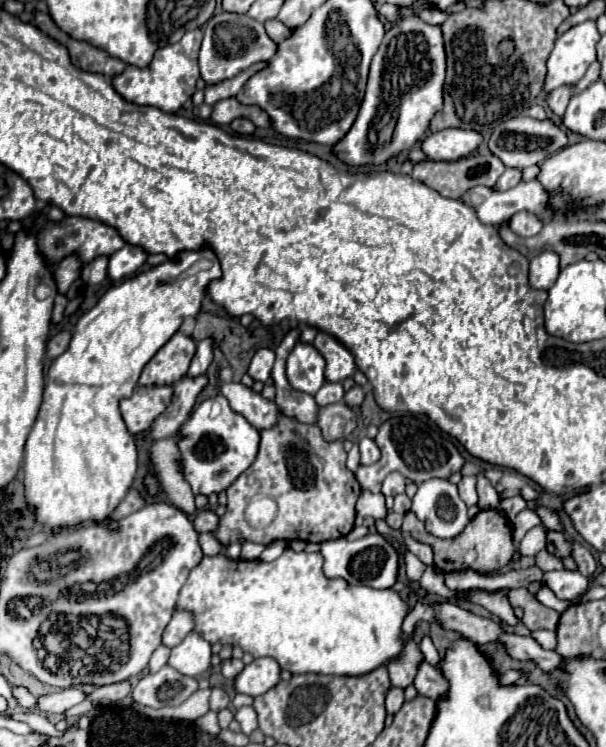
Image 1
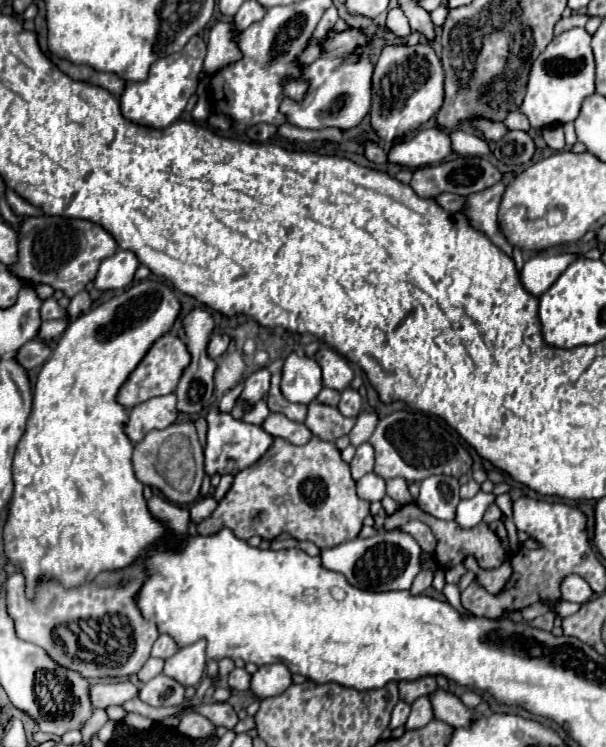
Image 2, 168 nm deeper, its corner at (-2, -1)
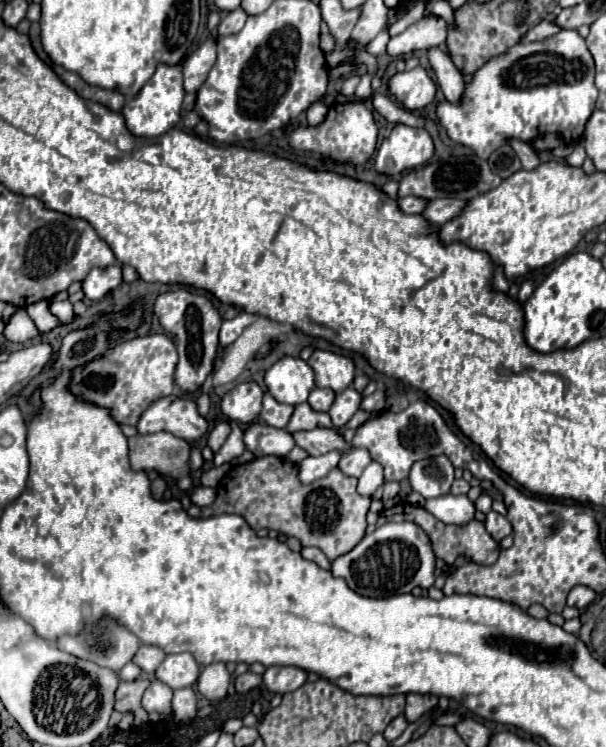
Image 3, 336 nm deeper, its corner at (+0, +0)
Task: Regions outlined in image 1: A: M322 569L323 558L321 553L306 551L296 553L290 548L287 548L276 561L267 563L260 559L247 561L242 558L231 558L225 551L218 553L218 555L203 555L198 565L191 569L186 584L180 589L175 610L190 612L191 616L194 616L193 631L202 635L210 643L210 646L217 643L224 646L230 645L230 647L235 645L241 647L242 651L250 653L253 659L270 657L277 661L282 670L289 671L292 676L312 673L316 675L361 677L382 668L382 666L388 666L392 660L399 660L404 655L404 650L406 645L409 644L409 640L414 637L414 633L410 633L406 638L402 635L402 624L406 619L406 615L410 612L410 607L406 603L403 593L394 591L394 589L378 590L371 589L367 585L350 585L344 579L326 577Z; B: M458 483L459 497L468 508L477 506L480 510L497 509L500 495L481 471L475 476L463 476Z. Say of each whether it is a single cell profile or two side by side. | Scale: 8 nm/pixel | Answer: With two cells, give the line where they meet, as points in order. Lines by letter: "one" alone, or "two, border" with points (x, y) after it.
A: one
B: two, border (476, 477), (476, 491), (477, 505)

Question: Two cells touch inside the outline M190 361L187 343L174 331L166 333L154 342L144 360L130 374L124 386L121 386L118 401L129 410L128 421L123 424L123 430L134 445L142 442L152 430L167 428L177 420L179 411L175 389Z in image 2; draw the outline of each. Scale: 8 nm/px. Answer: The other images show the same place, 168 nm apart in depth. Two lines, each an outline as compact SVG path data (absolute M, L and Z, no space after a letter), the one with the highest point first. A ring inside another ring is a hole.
M174 331L164 334L162 338L154 342L144 360L138 364L136 370L130 374L124 386L121 386L118 394L118 401L123 404L126 410L130 410L154 396L164 396L165 394L175 393L176 386L184 369L188 367L191 356L187 348L187 343L176 335Z
M175 393L154 396L129 410L128 421L123 430L136 445L152 430L167 428L175 423L179 411Z

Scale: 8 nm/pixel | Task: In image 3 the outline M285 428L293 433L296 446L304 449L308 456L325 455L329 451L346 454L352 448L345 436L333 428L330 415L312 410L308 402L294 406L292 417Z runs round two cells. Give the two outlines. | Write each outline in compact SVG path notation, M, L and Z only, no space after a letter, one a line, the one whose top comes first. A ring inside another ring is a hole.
M308 402L299 403L294 406L294 412L286 431L297 433L298 431L308 431L317 427L333 428L333 423L327 412L318 412L311 409Z
M317 427L308 431L298 431L293 434L296 446L304 449L308 456L325 455L329 451L346 454L351 451L351 444L346 442L345 436L340 435L335 428Z

